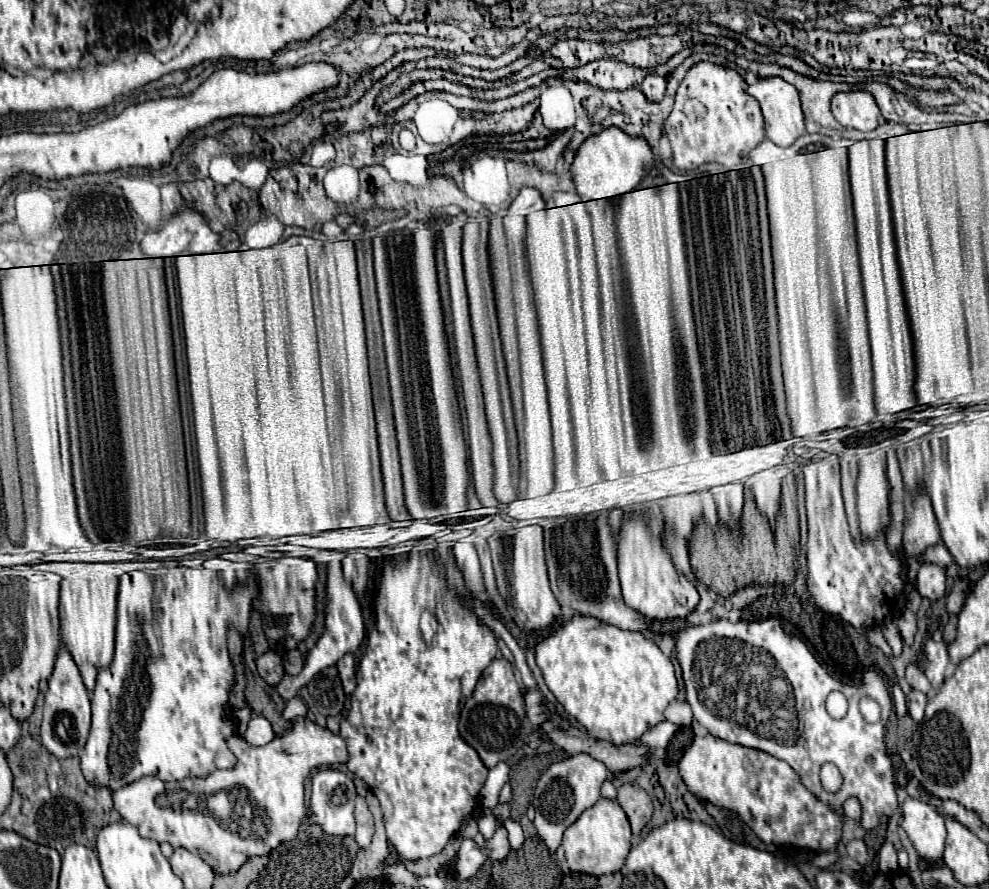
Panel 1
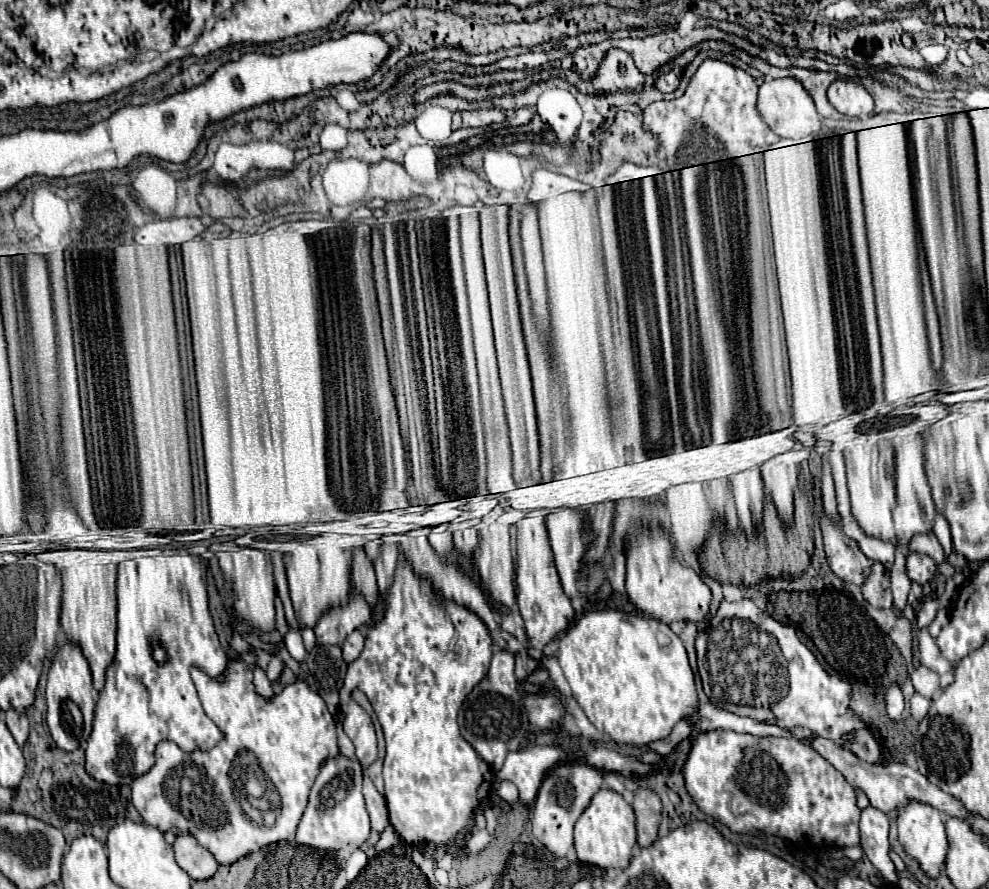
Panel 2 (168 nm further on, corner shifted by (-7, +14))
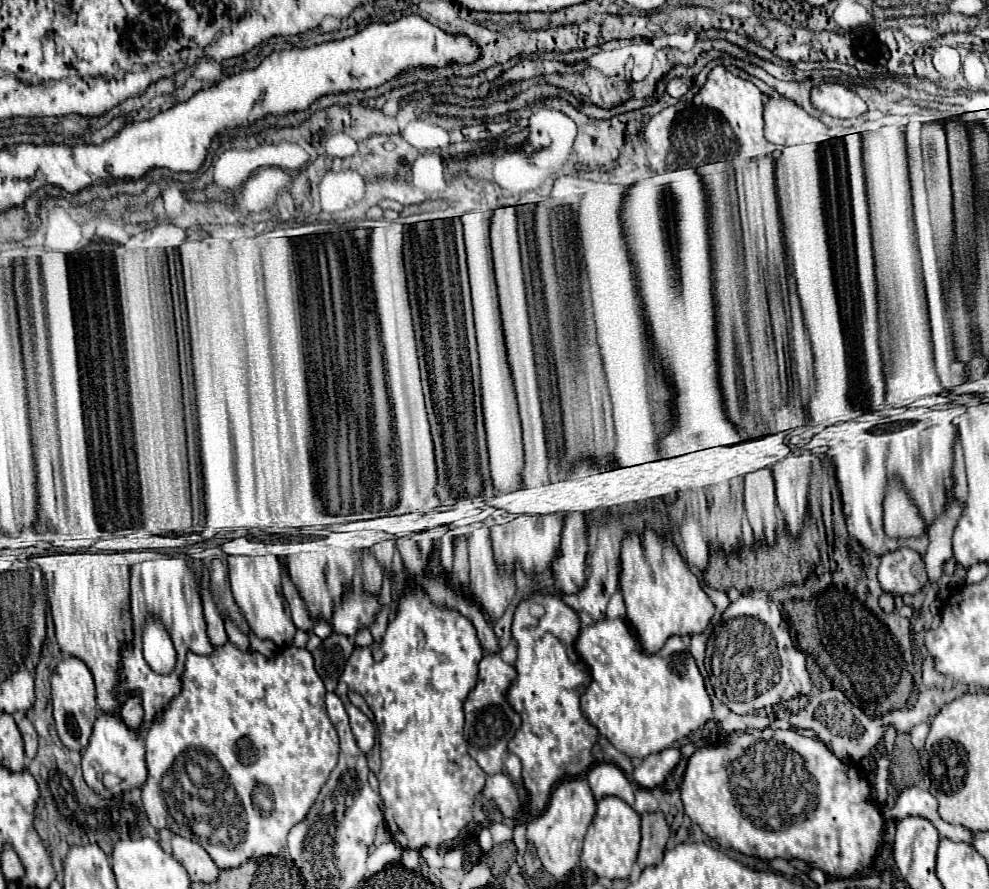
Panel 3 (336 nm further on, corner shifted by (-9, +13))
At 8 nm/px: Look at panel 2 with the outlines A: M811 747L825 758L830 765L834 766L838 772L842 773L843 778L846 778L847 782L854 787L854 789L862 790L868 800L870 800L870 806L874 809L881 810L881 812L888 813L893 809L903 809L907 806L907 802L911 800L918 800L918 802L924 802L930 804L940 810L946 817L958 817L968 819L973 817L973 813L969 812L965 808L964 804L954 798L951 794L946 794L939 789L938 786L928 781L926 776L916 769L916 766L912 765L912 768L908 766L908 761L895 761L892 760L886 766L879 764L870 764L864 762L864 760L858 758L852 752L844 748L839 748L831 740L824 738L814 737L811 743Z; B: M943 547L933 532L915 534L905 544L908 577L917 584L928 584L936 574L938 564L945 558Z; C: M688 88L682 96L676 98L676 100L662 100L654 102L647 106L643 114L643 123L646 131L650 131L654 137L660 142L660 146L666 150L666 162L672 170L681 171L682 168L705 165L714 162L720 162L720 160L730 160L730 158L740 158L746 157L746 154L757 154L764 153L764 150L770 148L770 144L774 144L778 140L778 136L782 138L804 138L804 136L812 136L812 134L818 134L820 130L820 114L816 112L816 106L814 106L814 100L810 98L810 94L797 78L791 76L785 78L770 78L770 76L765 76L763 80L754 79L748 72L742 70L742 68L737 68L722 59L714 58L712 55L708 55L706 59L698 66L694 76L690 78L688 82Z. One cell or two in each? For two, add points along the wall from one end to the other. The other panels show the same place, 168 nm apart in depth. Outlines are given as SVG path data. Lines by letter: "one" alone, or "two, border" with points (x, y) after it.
A: one
B: two, border (906, 553), (926, 553), (936, 565)
C: two, border (759, 82), (756, 92), (757, 110), (765, 123), (778, 135)

